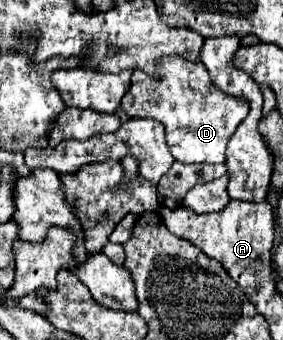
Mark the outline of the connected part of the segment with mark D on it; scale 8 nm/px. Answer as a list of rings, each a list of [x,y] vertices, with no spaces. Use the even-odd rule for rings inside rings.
[[[166,56],[158,64],[158,74],[134,70],[132,84],[120,106],[128,116],[154,118],[166,126],[166,142],[172,156],[182,164],[226,164],[226,144],[246,118],[250,104],[222,92],[206,72],[202,62]]]

